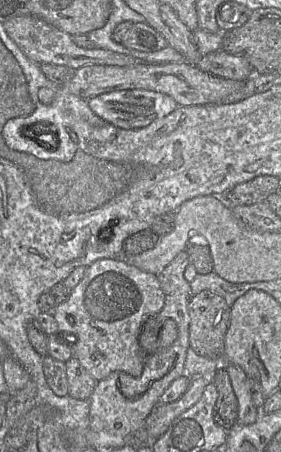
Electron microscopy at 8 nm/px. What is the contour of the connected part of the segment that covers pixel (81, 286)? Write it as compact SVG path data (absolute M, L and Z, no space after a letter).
M104 258L86 268L79 284L71 290L66 301L56 306L53 316L58 325L57 334L62 341L70 345L72 357L76 358L96 381L100 381L115 371L131 376L142 373L147 354L141 347L141 329L143 323L158 314L163 307L164 293L157 275L141 271L123 258Z

